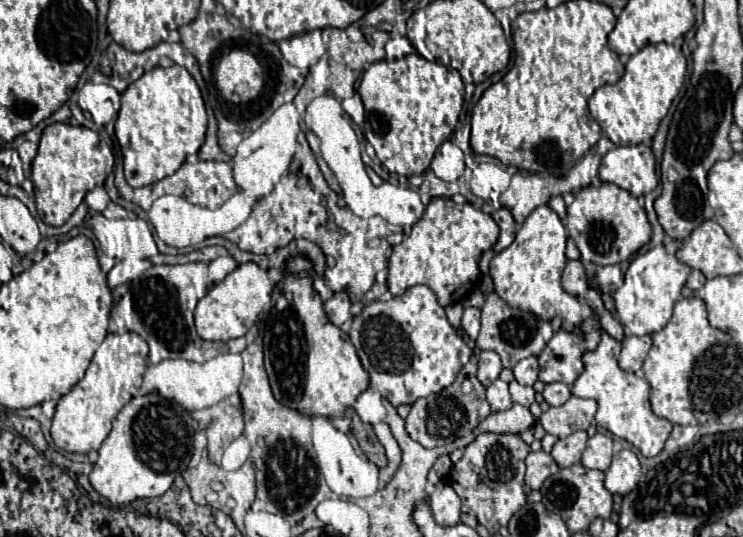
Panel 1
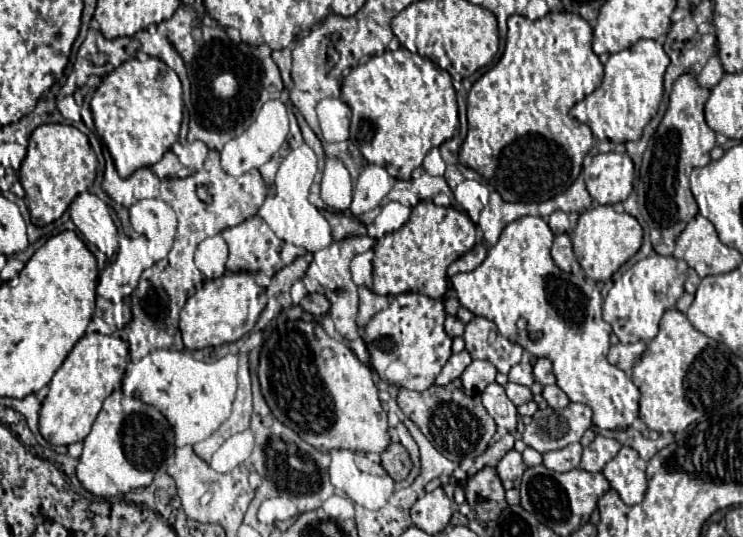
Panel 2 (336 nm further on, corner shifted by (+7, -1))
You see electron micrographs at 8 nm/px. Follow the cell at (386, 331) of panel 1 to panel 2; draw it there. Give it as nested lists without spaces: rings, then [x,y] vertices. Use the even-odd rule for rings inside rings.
[[[401,293],[387,309],[371,317],[365,327],[365,343],[379,377],[391,385],[413,391],[425,391],[431,387],[451,357],[451,337],[443,331],[445,317],[443,303],[421,293]]]

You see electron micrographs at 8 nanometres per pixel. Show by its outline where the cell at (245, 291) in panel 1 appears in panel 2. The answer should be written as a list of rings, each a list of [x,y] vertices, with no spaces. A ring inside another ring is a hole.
[[[227,271],[223,277],[215,281],[205,281],[185,303],[181,309],[179,329],[183,335],[185,349],[197,351],[205,347],[217,347],[223,343],[233,343],[247,335],[261,311],[267,305],[265,289],[255,283],[255,279],[249,273],[231,273]]]

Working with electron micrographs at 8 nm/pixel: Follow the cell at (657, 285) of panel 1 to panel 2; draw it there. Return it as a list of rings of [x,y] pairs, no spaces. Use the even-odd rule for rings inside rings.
[[[651,253],[615,281],[603,301],[603,319],[613,327],[613,333],[621,343],[649,343],[657,335],[663,313],[667,309],[673,309],[677,299],[685,293],[683,285],[687,279],[687,269],[687,263],[681,259]]]

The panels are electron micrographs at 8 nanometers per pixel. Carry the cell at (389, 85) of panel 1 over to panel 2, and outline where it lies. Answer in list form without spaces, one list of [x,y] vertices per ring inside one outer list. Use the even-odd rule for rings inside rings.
[[[402,46],[396,51],[385,51],[379,57],[371,57],[365,65],[353,67],[343,81],[341,99],[351,107],[349,141],[369,163],[383,165],[395,179],[411,179],[413,169],[421,167],[429,149],[439,147],[443,141],[458,134],[458,105],[451,75],[433,65],[430,59],[412,54]]]

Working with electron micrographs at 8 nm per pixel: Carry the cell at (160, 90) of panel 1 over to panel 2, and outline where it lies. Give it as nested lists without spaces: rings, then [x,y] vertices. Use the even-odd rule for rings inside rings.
[[[131,59],[107,73],[91,99],[97,135],[109,149],[117,173],[129,177],[139,167],[157,163],[177,141],[183,117],[181,81],[161,59]]]

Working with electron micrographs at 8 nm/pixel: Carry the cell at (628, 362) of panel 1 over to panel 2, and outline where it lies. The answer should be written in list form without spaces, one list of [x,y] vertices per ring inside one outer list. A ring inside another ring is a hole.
[[[637,341],[637,343],[631,343],[631,345],[623,345],[623,343],[617,343],[609,349],[609,363],[619,367],[621,371],[625,371],[627,375],[631,373],[635,361],[643,355],[645,351],[645,343],[643,341]]]

